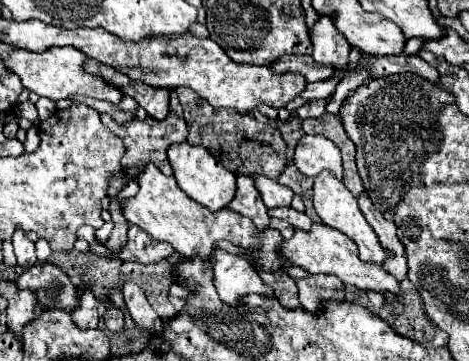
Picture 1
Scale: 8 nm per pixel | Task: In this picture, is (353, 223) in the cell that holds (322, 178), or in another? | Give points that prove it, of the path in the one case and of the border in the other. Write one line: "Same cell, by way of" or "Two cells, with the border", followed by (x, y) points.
Same cell, by way of (343, 198)

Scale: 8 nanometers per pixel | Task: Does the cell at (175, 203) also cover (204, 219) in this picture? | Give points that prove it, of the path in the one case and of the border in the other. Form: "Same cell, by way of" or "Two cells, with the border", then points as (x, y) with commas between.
Same cell, by way of (189, 213)

